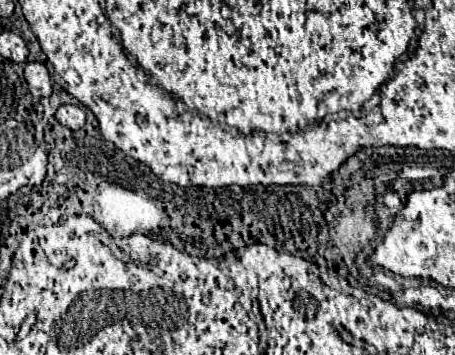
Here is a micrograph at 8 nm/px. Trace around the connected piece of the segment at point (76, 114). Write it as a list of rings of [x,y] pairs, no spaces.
[[[72,104],[60,106],[54,116],[56,116],[56,120],[58,120],[62,126],[70,128],[72,132],[80,130],[80,128],[84,126],[84,122],[86,122],[86,112],[84,112],[80,106],[72,106]]]

